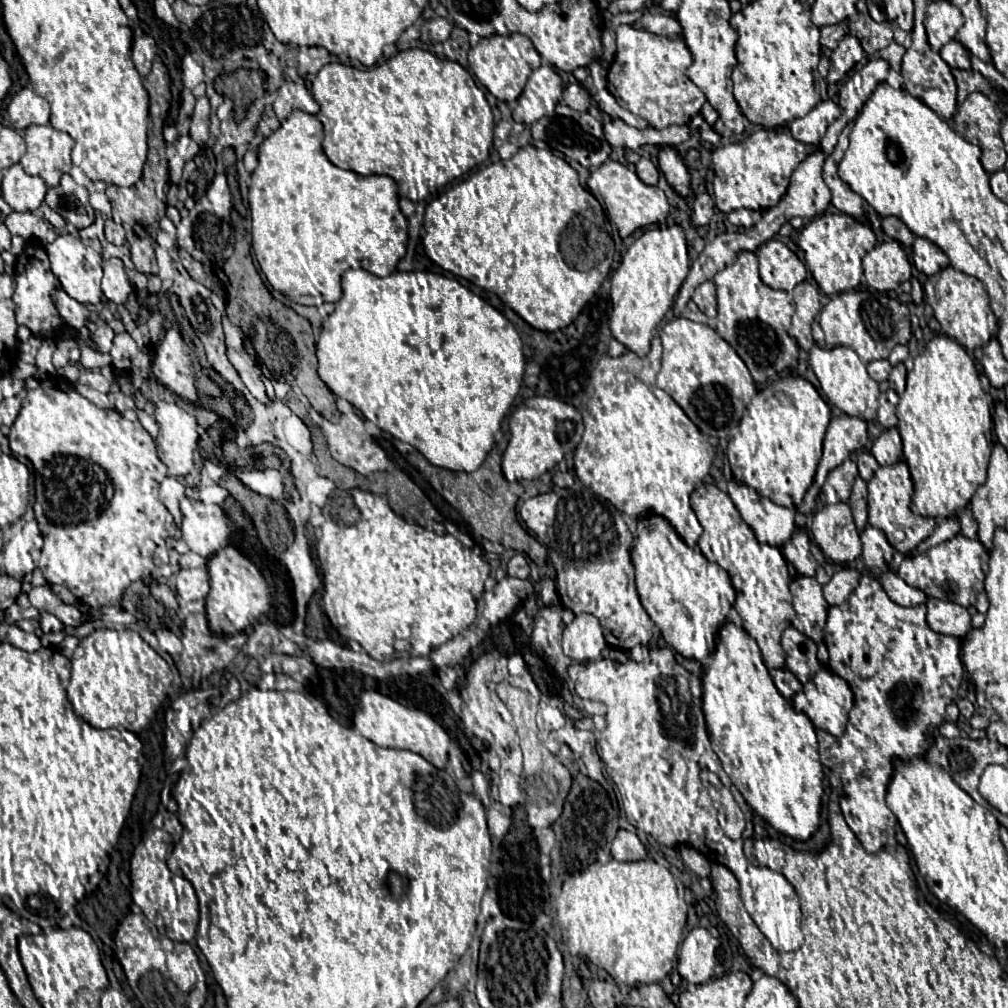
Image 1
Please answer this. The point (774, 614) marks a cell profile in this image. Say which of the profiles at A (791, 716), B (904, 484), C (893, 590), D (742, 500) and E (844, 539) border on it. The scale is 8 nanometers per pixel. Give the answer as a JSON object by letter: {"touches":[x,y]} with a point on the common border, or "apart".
{"A":{"touches":[758,647]},"B":"apart","C":"apart","D":{"touches":[747,524]},"E":"apart"}

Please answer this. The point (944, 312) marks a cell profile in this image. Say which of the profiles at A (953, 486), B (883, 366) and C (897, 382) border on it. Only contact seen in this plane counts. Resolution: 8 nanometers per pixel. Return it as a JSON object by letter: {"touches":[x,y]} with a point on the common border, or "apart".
{"A":{"touches":[957,341]},"B":"apart","C":"apart"}

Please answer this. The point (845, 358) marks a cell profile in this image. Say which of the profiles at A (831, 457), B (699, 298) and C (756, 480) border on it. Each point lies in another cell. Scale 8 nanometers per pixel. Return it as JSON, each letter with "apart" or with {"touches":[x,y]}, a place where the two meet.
{"A":{"touches":[857,417]},"B":"apart","C":{"touches":[827,401]}}

